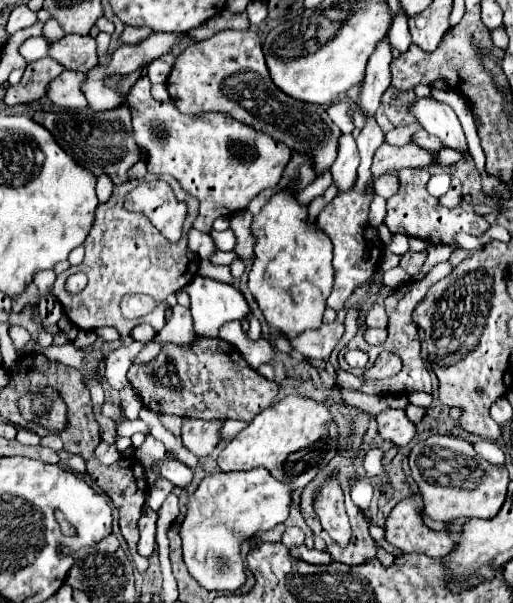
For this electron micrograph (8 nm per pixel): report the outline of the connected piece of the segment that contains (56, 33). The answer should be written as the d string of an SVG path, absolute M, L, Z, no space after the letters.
M49 20L45 26L43 26L43 34L47 36L47 38L51 38L51 40L61 40L65 34L63 34L63 30L61 30L61 26L55 22L55 20Z

